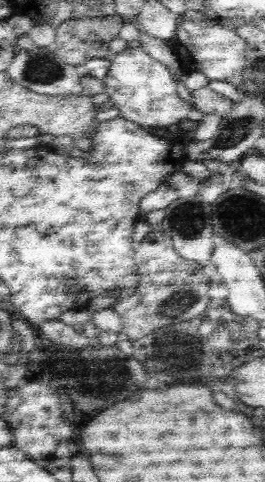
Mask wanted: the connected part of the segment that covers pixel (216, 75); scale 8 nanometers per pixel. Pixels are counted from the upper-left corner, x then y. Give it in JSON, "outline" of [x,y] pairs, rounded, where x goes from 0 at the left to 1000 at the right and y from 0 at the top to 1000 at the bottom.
{"outline":[[[796,44],[785,52],[698,46],[664,64],[664,116],[694,147],[747,147],[777,158],[785,168],[834,168],[906,183],[913,147],[928,139],[928,91],[891,68],[875,50],[849,52],[842,44]]]}

